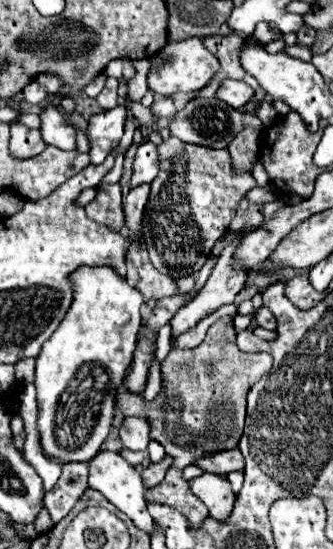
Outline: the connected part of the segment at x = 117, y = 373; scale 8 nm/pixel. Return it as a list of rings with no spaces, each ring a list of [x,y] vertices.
[[[81,266],[69,274],[69,284],[73,290],[71,308],[37,356],[37,424],[41,434],[41,448],[49,456],[55,456],[63,462],[87,462],[101,450],[101,444],[109,434],[115,412],[115,392],[121,386],[125,368],[129,368],[129,360],[133,360],[133,348],[141,328],[141,306],[145,300],[137,288],[129,286],[127,280],[109,266]]]

